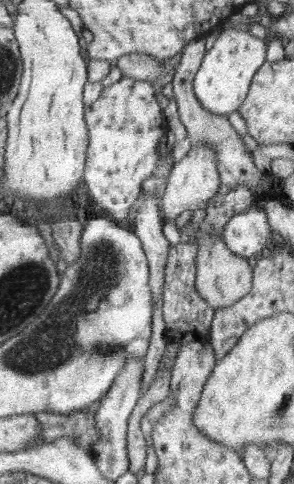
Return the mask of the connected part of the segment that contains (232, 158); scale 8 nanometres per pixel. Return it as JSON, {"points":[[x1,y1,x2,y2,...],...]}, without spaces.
{"points":[[204,36,190,42,180,54,180,60,177,71,172,81,173,96,178,106,178,112,181,122,187,131,187,138,190,139,192,147,211,147,218,156,218,166,220,166,220,176,222,183,230,189,242,186,250,186,253,191,256,186,260,186,262,182,266,182,270,178,271,173,264,173,254,162,254,154,250,152,250,148,246,146,246,142,242,140,239,131,230,126,228,117,222,117,220,114,214,114,210,110,206,110,195,92,195,77,202,67,206,53,206,40]]}

